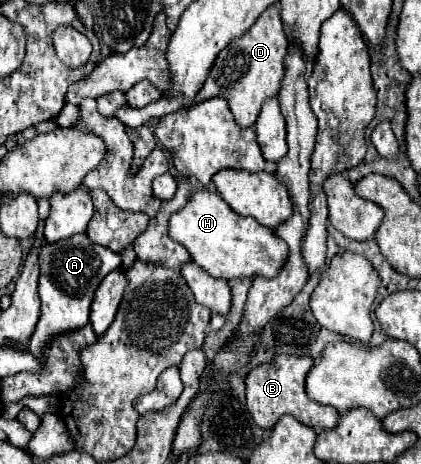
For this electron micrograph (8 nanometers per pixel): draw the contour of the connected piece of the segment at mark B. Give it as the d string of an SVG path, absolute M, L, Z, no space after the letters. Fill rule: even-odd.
M275 356L271 362L253 368L247 374L247 408L255 420L255 424L259 424L259 428L263 430L271 430L277 420L285 414L295 416L301 424L323 432L323 430L333 430L341 416L339 412L335 412L335 408L331 406L321 406L317 402L311 402L311 398L305 392L305 378L309 374L309 370L315 366L315 360L311 356Z

